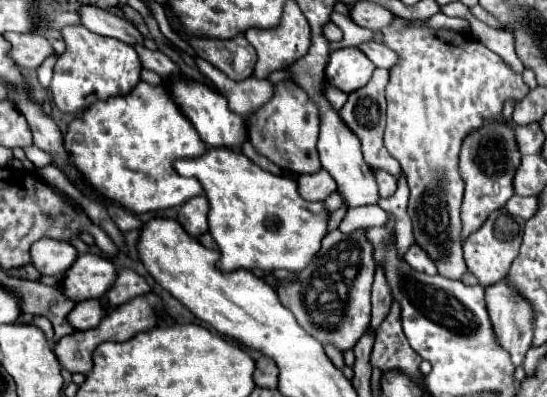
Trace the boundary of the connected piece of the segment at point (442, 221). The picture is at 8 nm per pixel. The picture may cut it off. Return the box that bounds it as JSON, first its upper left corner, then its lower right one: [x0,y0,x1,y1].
[381,17,529,281]

